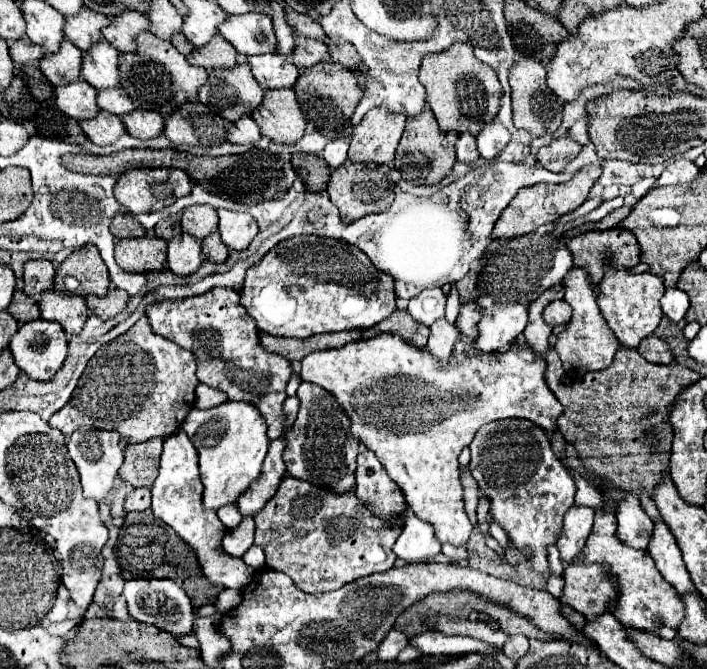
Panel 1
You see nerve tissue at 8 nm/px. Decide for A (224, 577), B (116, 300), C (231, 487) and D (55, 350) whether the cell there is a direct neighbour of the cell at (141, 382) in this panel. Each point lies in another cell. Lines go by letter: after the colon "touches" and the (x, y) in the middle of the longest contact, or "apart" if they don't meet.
A: touches (172, 434)
B: apart
C: touches (186, 417)
D: apart

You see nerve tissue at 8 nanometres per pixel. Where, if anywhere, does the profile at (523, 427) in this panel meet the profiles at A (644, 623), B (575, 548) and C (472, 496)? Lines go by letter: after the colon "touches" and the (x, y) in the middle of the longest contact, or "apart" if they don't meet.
A: touches (573, 481)
B: touches (563, 524)
C: touches (474, 478)

